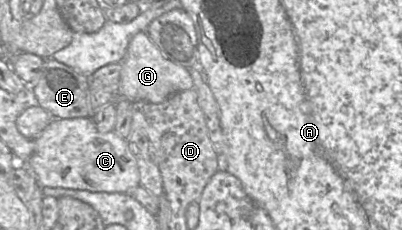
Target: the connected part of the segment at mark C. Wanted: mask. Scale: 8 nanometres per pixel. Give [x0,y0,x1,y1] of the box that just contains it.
[27,117,140,193]

